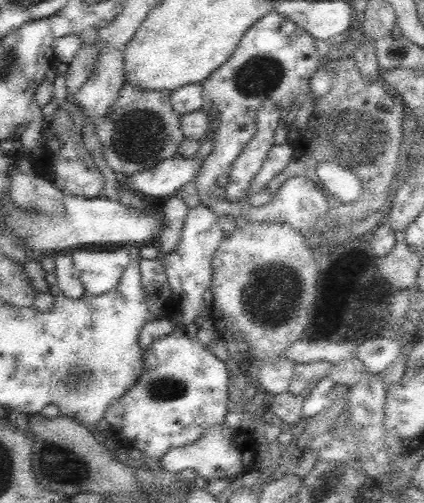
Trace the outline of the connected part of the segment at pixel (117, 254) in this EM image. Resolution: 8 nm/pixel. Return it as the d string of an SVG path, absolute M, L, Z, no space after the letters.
M114 247L106 251L70 252L76 274L84 285L85 292L102 295L112 291L130 263L133 251L128 247Z

